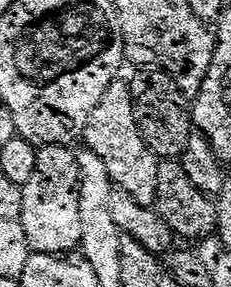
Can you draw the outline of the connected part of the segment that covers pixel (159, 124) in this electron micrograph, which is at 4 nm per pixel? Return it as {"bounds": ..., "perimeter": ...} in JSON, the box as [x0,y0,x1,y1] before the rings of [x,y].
{"bounds":[131,70,194,158],"perimeter":[[[140,70],[136,77],[131,77],[132,101],[136,107],[136,121],[138,130],[142,130],[142,138],[146,146],[157,158],[183,157],[186,142],[194,135],[194,125],[190,115],[189,105],[186,103],[185,93],[180,91],[171,76],[159,70]]]}

